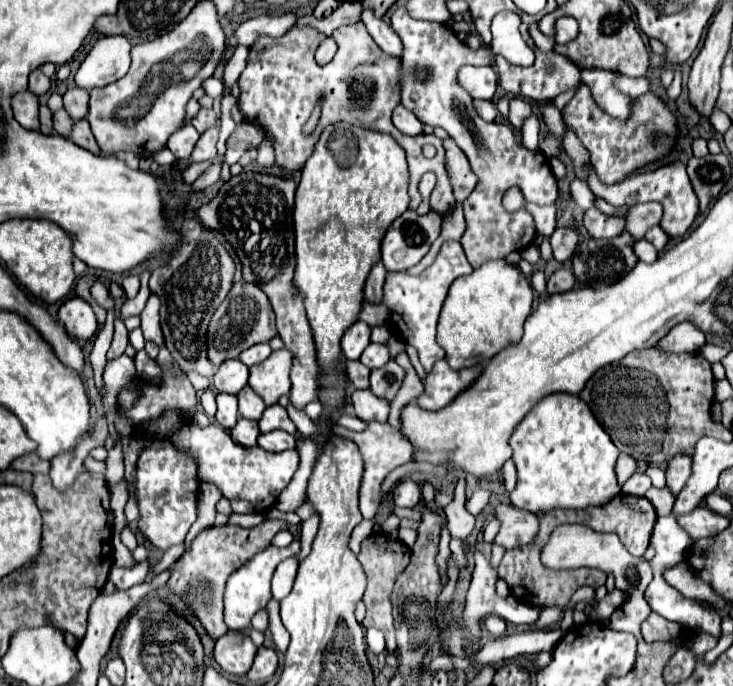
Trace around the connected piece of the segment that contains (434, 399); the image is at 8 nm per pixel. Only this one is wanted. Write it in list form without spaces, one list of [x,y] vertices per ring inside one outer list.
[[[439,360],[433,370],[423,380],[423,394],[417,396],[417,404],[425,410],[441,410],[445,408],[459,392],[463,392],[477,376],[481,374],[481,366],[451,370],[445,360]]]

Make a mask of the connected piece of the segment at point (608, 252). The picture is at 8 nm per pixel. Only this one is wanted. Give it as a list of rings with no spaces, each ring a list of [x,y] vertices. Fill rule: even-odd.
[[[623,232],[615,238],[589,238],[579,242],[573,258],[573,274],[581,286],[591,286],[591,288],[601,288],[601,286],[611,286],[619,282],[623,276],[627,276],[633,266],[637,264],[637,258],[633,254],[633,238]]]

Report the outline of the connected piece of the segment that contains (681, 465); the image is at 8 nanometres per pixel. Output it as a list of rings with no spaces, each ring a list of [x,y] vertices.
[[[677,454],[671,458],[671,462],[667,462],[667,470],[665,470],[667,486],[671,488],[671,492],[675,496],[685,486],[687,478],[689,478],[689,470],[691,470],[691,456],[687,456],[687,454]]]

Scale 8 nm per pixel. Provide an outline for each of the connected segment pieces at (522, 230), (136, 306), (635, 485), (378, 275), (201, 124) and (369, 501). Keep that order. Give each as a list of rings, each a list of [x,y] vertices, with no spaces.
[[[397,8],[393,12],[391,28],[401,38],[403,44],[401,58],[405,70],[413,70],[413,68],[431,70],[427,78],[413,78],[413,74],[407,74],[407,78],[403,78],[401,104],[407,110],[411,110],[423,124],[429,124],[433,128],[437,126],[445,128],[449,136],[457,142],[457,146],[467,154],[473,172],[479,176],[477,188],[463,202],[467,230],[461,238],[461,246],[467,254],[469,264],[473,268],[479,268],[489,260],[499,260],[505,258],[509,252],[515,250],[519,252],[527,248],[537,234],[533,216],[527,210],[507,212],[501,204],[501,198],[511,186],[519,186],[527,202],[535,202],[539,206],[555,204],[557,180],[553,178],[549,160],[539,150],[537,152],[527,150],[507,124],[483,122],[471,104],[471,96],[465,90],[461,90],[461,86],[457,84],[457,70],[463,64],[489,66],[495,58],[493,50],[489,46],[481,46],[477,52],[473,52],[463,42],[459,42],[453,30],[449,30],[445,24],[415,20],[407,16],[405,8]]]
[[[141,272],[141,288],[139,288],[137,296],[135,298],[125,298],[125,302],[121,306],[121,318],[123,320],[129,318],[129,316],[139,316],[141,310],[145,308],[145,302],[147,302],[147,298],[151,294],[149,284],[147,284],[149,276],[151,276],[151,272]]]
[[[635,472],[625,484],[623,484],[623,492],[633,494],[633,496],[645,496],[645,492],[651,486],[651,478],[645,476],[643,472]]]
[[[379,262],[373,266],[367,282],[365,282],[365,302],[381,304],[383,302],[383,282],[385,282],[385,266]]]
[[[201,108],[197,112],[197,116],[191,120],[191,124],[195,126],[195,130],[199,130],[201,134],[213,126],[217,126],[217,114],[213,110],[207,110],[207,108]]]
[[[371,422],[367,424],[367,428],[363,432],[351,432],[347,428],[341,428],[337,426],[335,428],[337,434],[341,436],[349,436],[361,450],[361,456],[363,456],[363,462],[365,462],[365,476],[363,476],[363,482],[361,482],[361,490],[359,490],[359,508],[361,508],[361,514],[365,520],[373,520],[379,506],[381,506],[381,498],[383,498],[383,480],[397,468],[397,466],[403,466],[411,460],[411,454],[413,454],[413,446],[411,442],[399,432],[395,430],[391,424],[379,424],[379,422]]]

